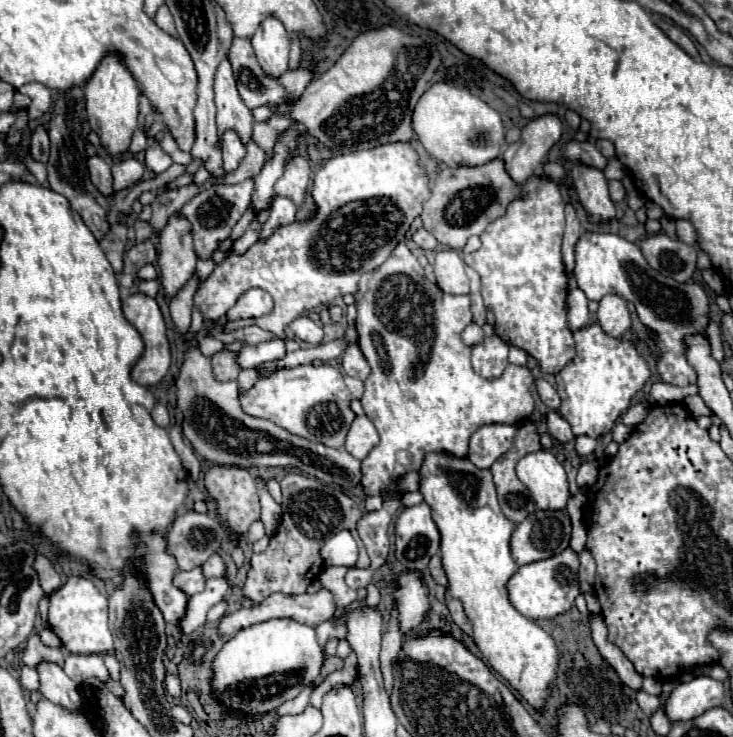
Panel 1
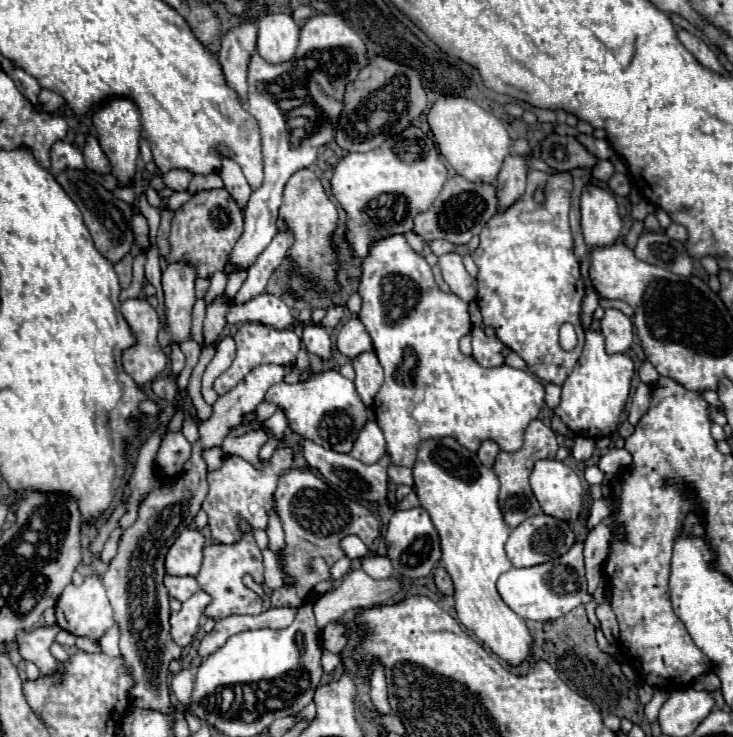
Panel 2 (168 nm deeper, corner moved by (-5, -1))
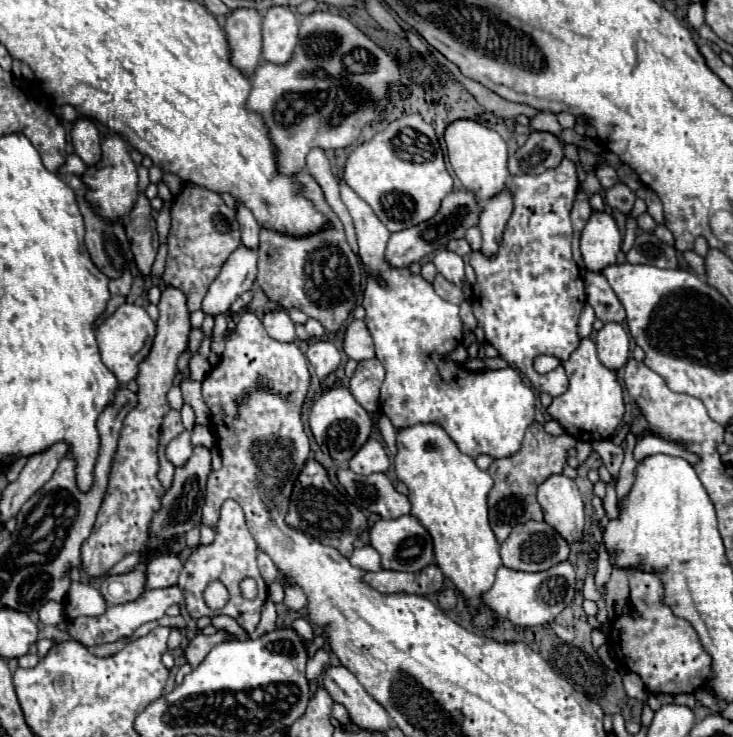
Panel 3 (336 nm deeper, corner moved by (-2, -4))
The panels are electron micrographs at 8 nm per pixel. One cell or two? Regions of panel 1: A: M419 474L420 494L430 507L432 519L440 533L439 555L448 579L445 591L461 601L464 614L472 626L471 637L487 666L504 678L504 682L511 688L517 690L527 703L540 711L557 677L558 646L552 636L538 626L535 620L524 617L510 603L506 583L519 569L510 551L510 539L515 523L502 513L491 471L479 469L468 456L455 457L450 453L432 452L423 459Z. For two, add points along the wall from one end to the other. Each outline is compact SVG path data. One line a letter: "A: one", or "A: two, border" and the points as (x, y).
A: one

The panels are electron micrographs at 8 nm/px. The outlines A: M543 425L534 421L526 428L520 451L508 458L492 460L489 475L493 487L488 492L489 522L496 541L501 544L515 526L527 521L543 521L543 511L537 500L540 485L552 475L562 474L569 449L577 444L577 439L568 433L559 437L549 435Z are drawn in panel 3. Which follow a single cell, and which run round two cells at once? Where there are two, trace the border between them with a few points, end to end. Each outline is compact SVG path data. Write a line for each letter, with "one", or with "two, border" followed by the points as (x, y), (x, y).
A: one

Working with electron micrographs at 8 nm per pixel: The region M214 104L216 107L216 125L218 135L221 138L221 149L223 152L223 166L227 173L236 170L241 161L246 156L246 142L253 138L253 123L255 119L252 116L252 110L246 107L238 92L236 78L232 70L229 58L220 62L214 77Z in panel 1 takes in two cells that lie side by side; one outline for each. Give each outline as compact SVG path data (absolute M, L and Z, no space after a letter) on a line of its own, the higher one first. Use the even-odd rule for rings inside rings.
M229 58L223 59L216 68L213 91L219 137L226 130L236 130L242 142L246 144L253 138L255 119L252 110L246 107L240 97Z
M226 130L221 135L221 149L223 152L223 166L227 173L236 170L244 160L247 150L240 134L236 130Z

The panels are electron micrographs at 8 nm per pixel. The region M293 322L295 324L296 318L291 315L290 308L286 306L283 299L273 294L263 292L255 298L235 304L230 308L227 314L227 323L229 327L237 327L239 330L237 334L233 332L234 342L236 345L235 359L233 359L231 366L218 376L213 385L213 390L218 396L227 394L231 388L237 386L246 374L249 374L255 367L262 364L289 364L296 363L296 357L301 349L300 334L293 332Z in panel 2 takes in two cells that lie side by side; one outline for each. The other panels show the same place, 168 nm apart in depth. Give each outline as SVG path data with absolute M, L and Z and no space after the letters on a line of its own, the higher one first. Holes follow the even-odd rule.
M263 292L247 302L236 303L227 314L229 327L248 322L259 322L270 328L282 330L293 328L291 322L295 324L296 318L291 315L290 308L281 297Z
M248 322L237 326L239 330L237 334L233 332L234 342L236 345L235 359L233 359L231 366L218 376L213 385L213 390L218 396L227 394L231 388L237 386L246 374L249 374L255 367L262 364L289 364L296 363L296 357L301 349L300 334L293 332L295 328L286 328L279 330L278 328L270 328L259 322Z

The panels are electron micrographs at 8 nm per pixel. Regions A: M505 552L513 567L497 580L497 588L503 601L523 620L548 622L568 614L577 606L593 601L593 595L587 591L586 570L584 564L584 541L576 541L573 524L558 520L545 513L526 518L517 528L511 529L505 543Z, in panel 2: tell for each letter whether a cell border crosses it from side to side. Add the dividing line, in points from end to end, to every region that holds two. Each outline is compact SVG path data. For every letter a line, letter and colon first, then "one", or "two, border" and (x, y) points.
A: two, border (575, 540), (568, 550), (554, 559), (530, 566), (513, 567)

